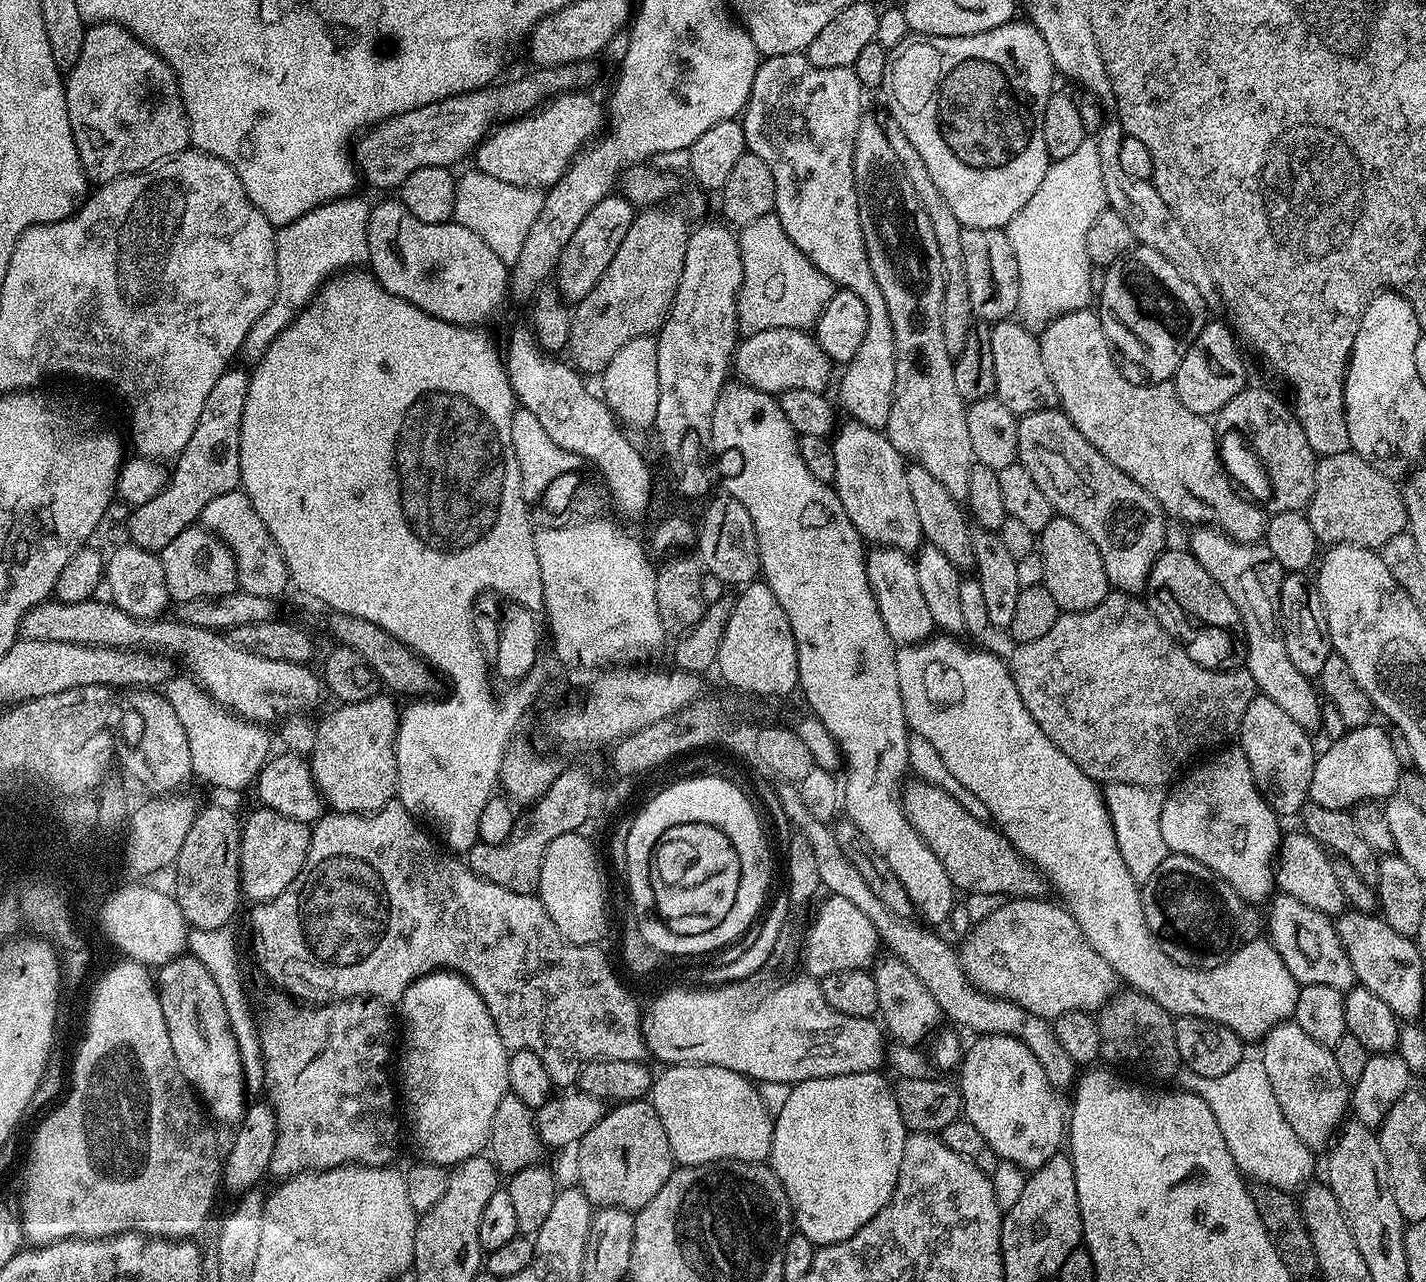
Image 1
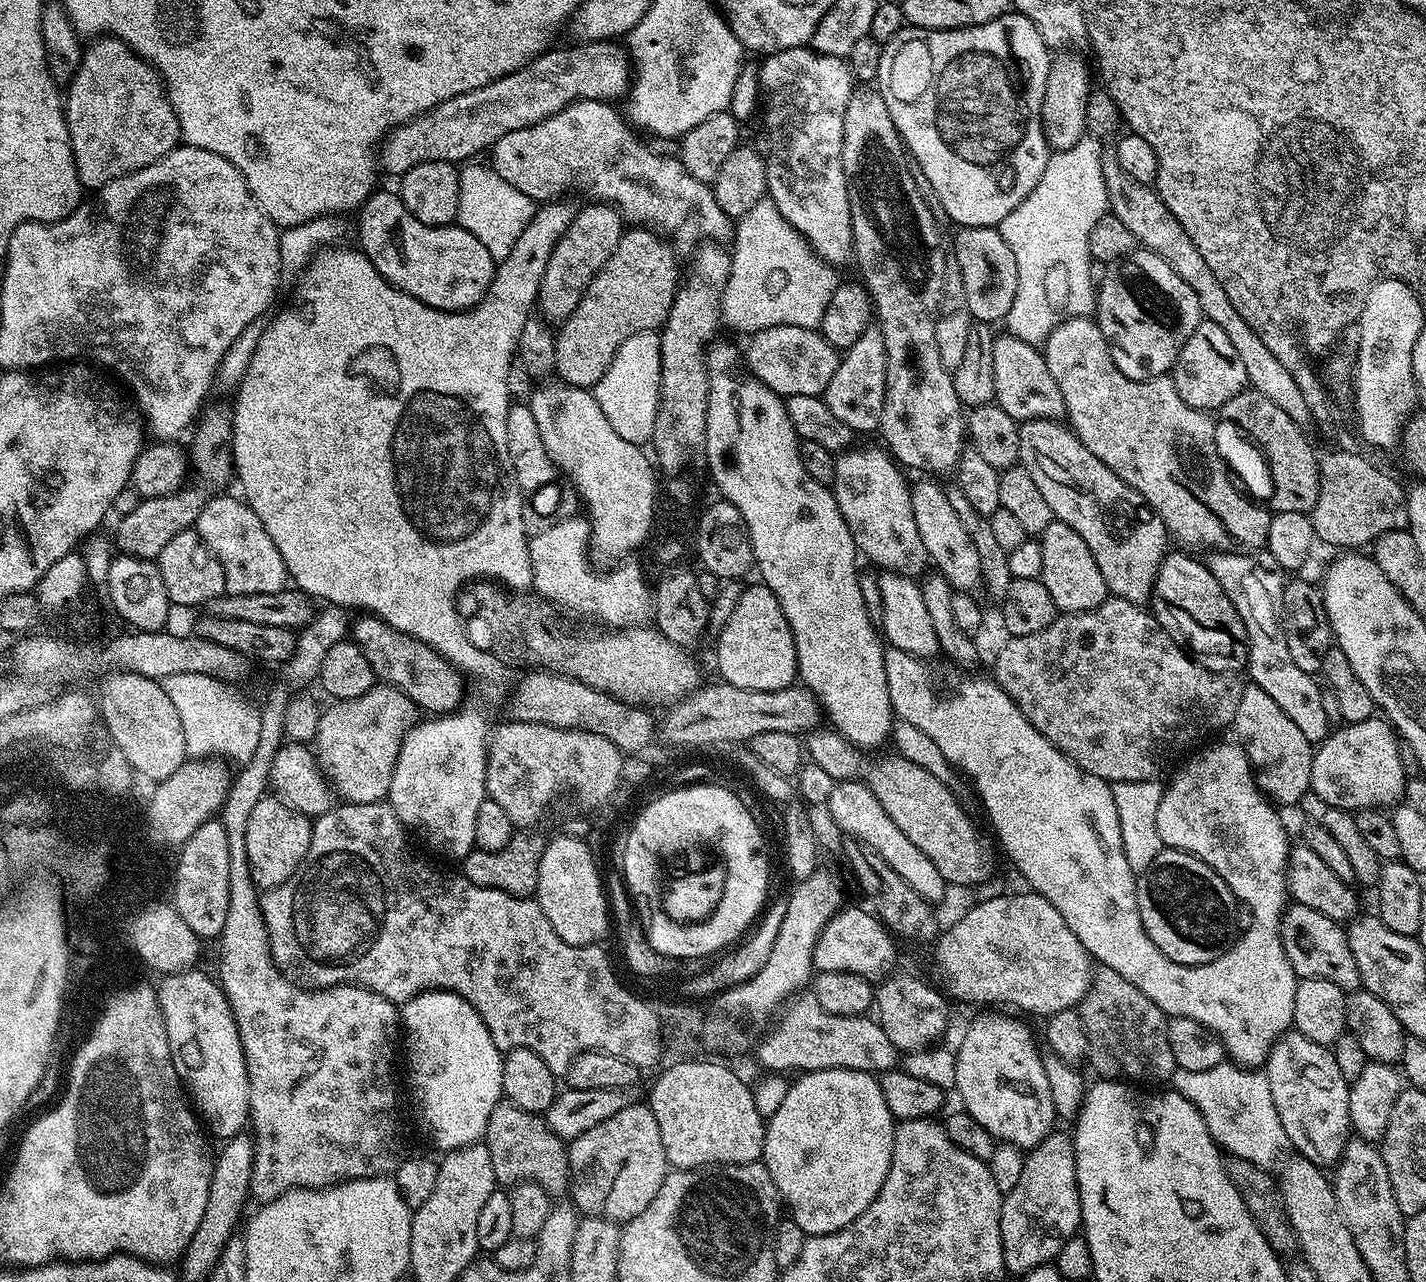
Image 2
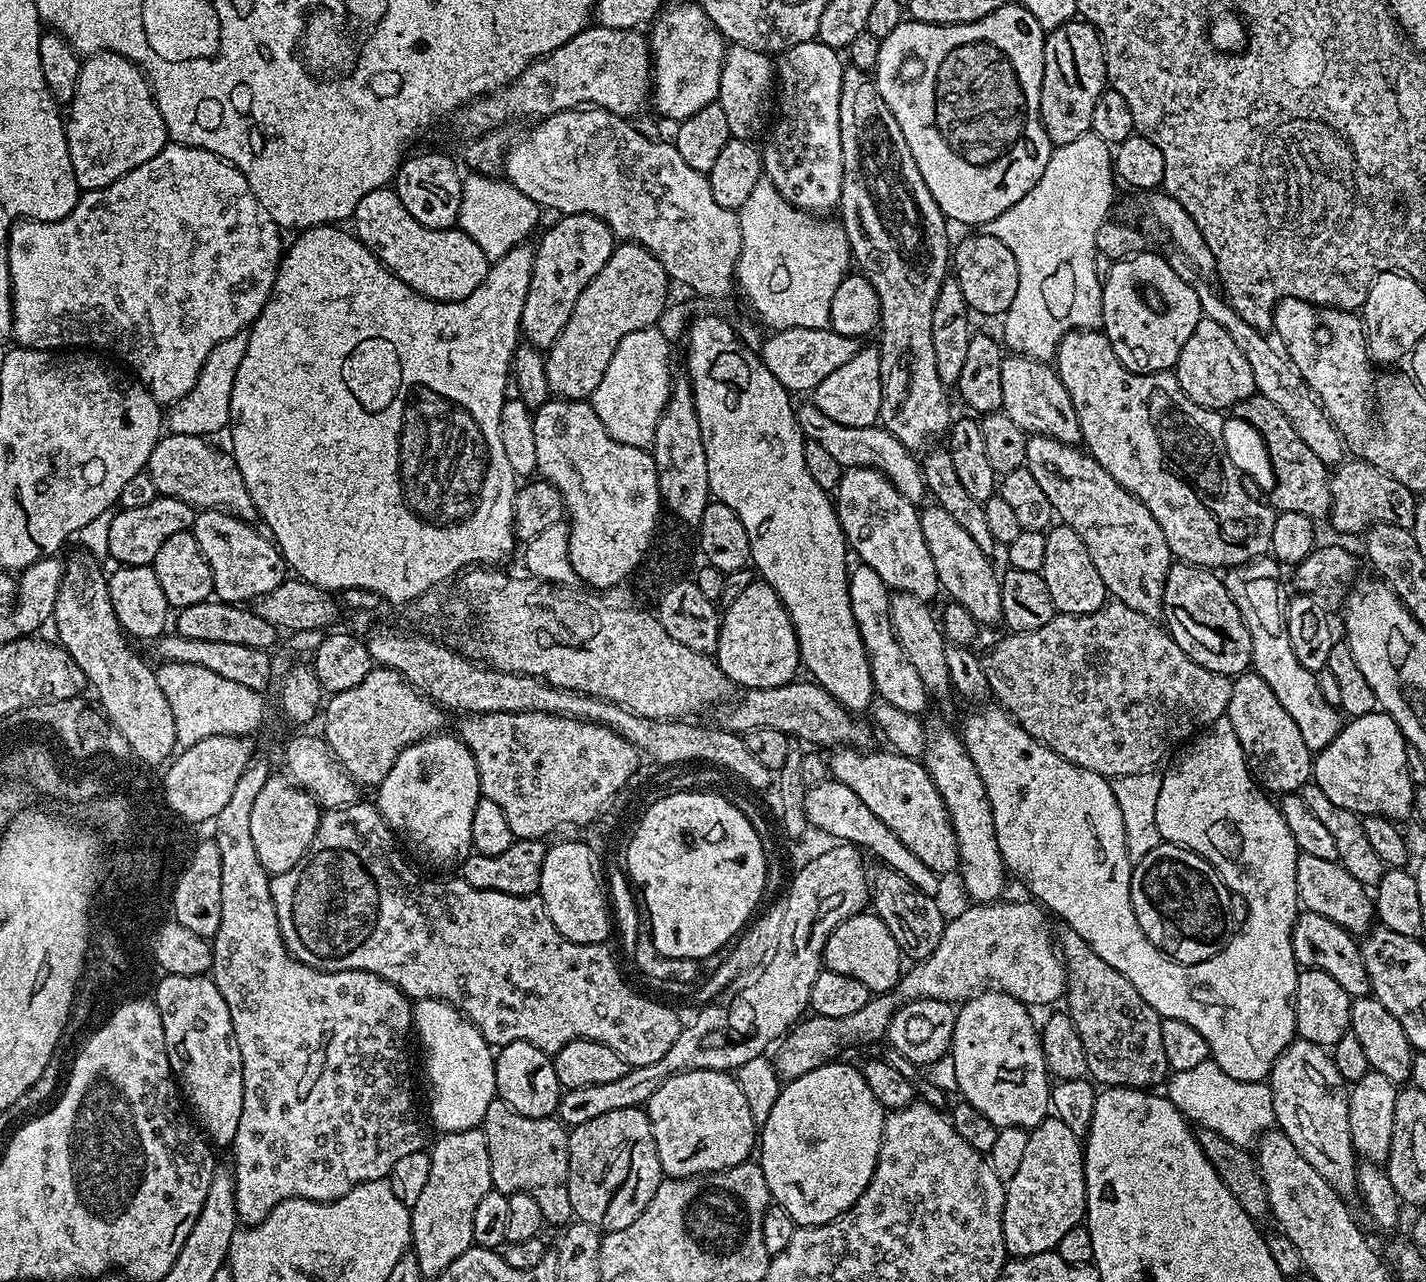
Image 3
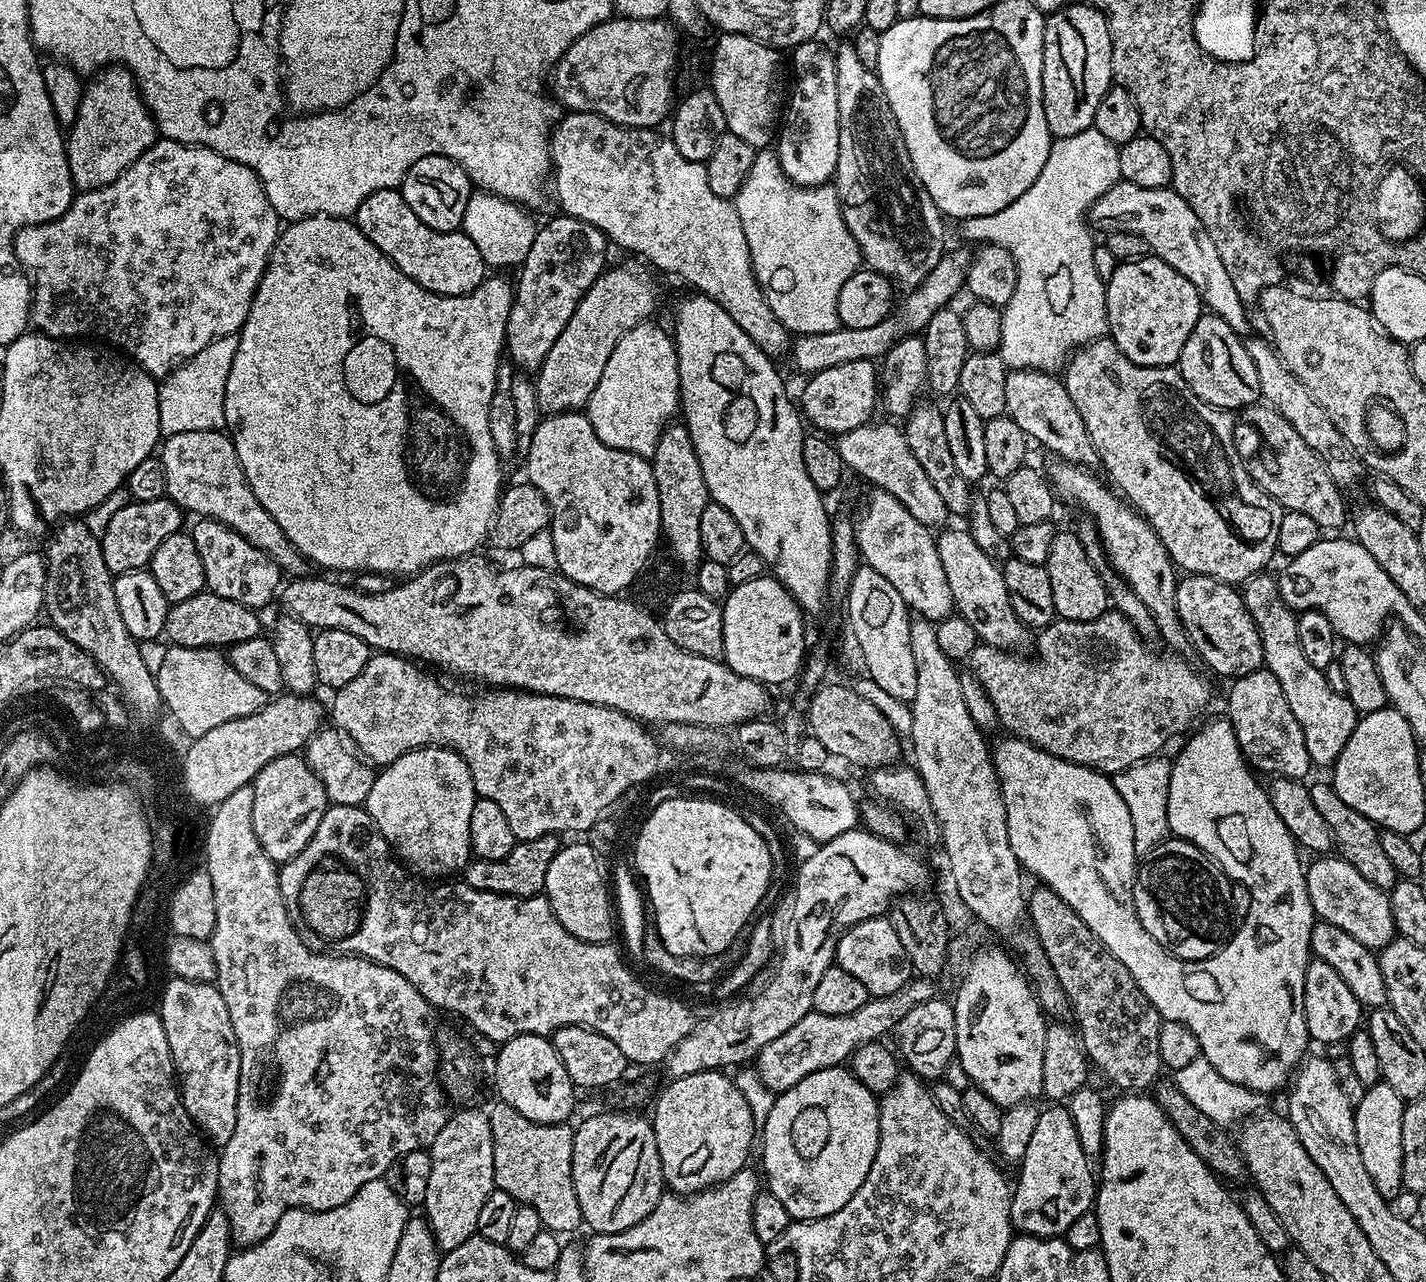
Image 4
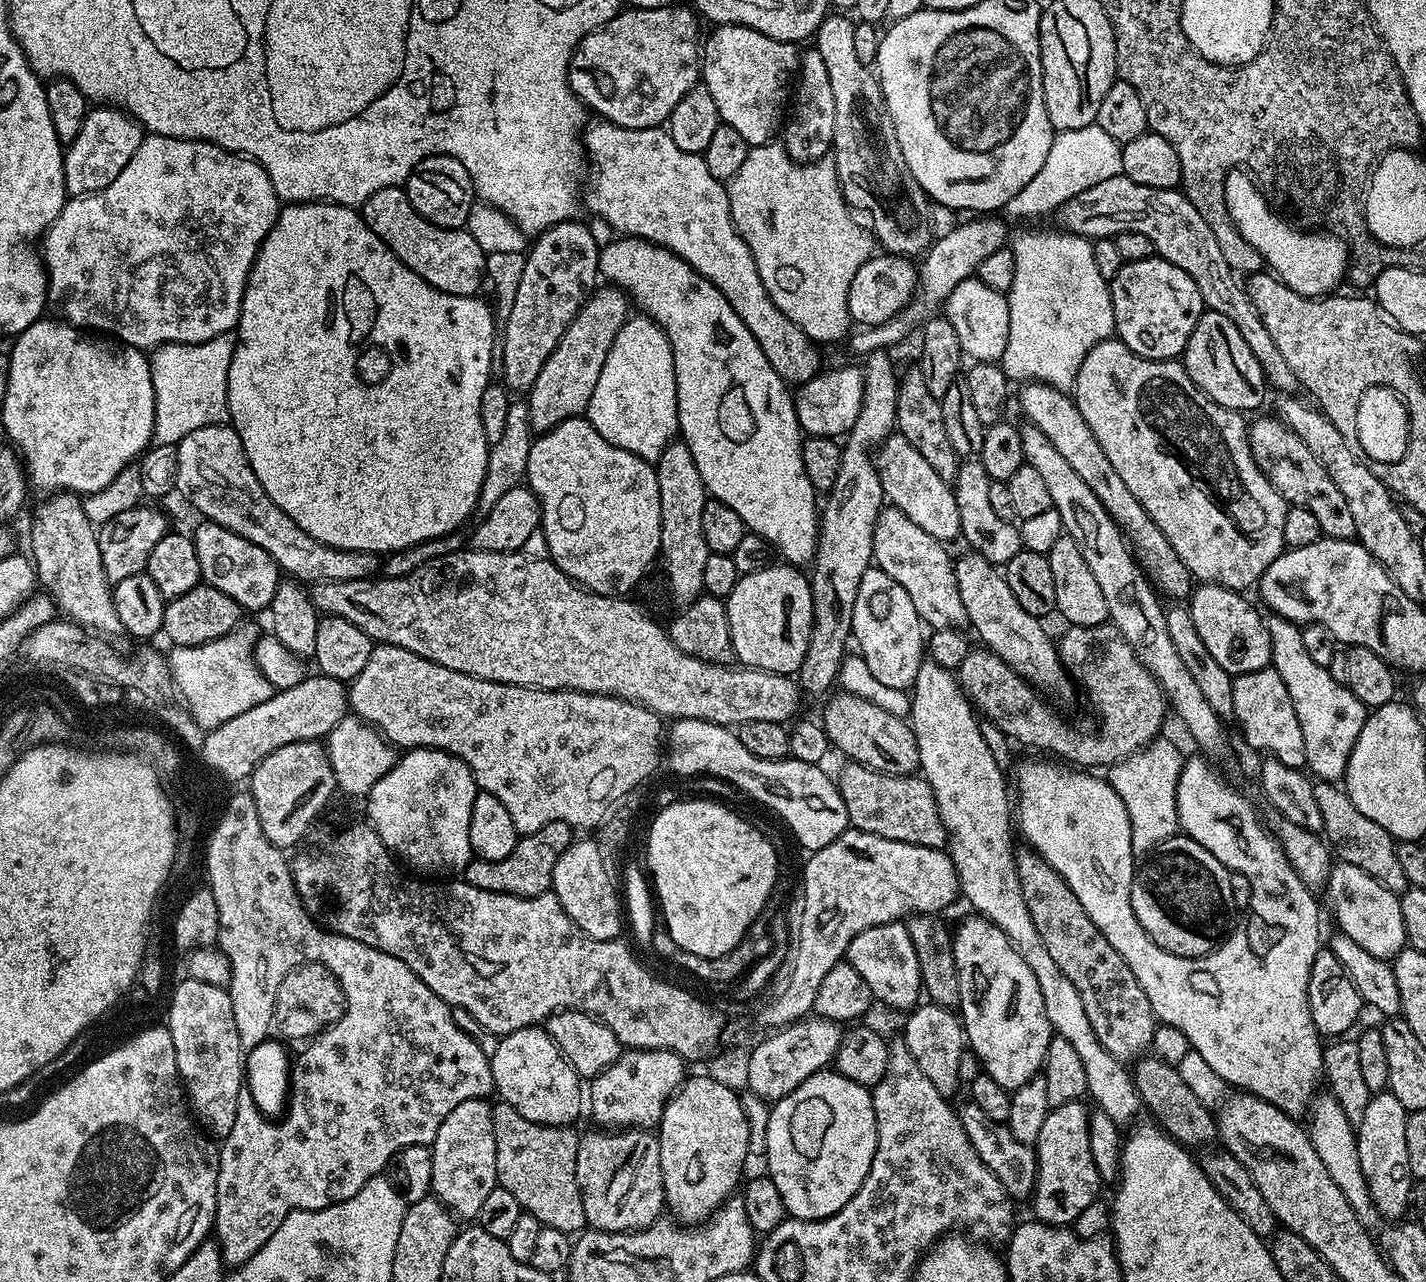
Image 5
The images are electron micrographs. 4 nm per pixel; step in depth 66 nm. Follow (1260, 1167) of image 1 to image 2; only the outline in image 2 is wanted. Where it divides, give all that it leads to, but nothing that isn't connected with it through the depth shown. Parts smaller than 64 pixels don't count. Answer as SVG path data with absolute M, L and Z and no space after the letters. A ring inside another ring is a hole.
M1223 1062L1210 1070L1179 1069L1173 1074L1171 1087L1186 1098L1202 1114L1212 1139L1225 1153L1246 1158L1261 1166L1271 1160L1288 1144L1282 1118L1274 1110L1267 1071L1251 1070L1235 1062Z

